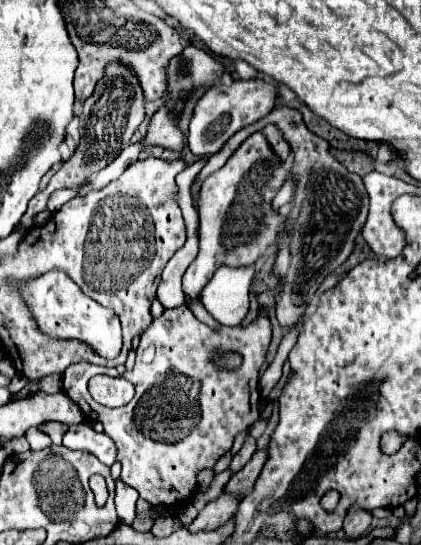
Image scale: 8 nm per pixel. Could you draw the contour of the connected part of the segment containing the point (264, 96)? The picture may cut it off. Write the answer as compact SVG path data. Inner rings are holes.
M263 78L255 80L235 80L233 84L215 84L209 88L199 102L195 104L191 124L189 124L189 148L197 158L213 156L223 148L223 144L241 128L261 120L267 116L275 106L277 90L271 82L265 82Z

